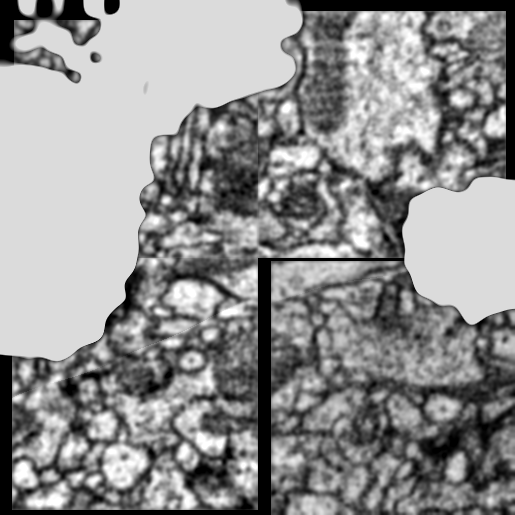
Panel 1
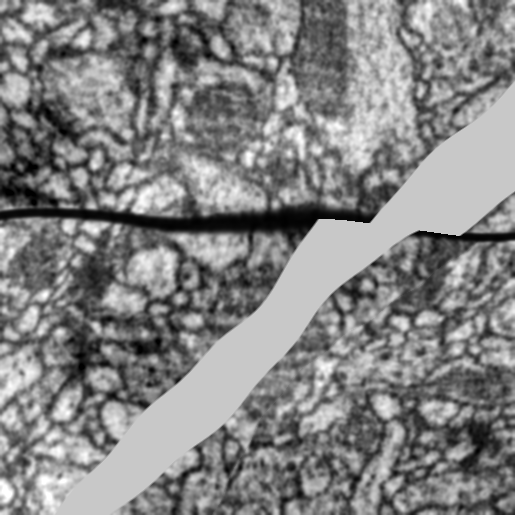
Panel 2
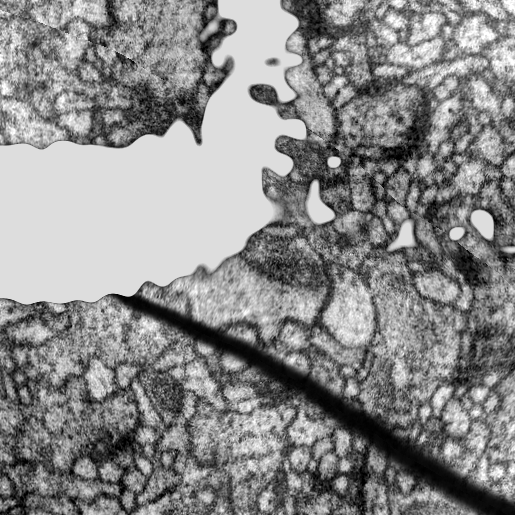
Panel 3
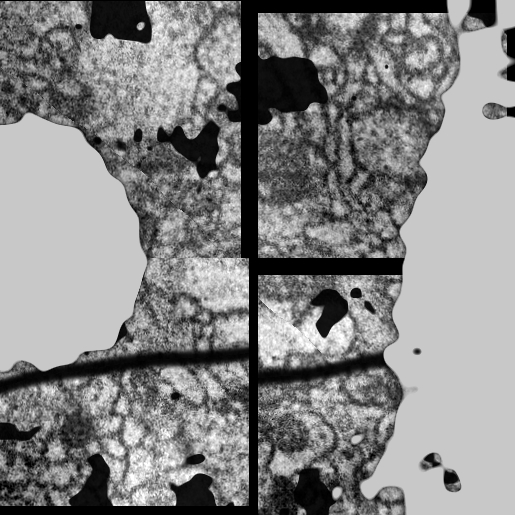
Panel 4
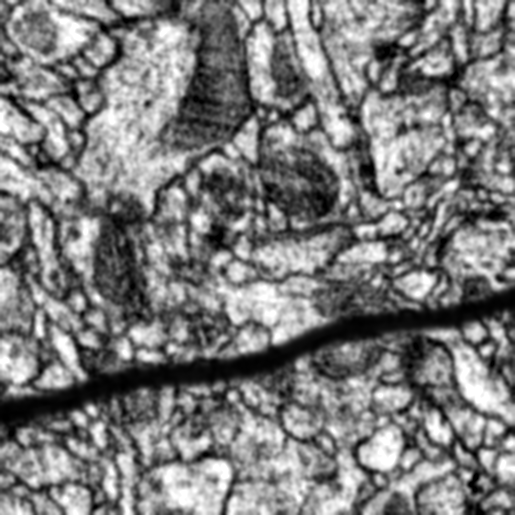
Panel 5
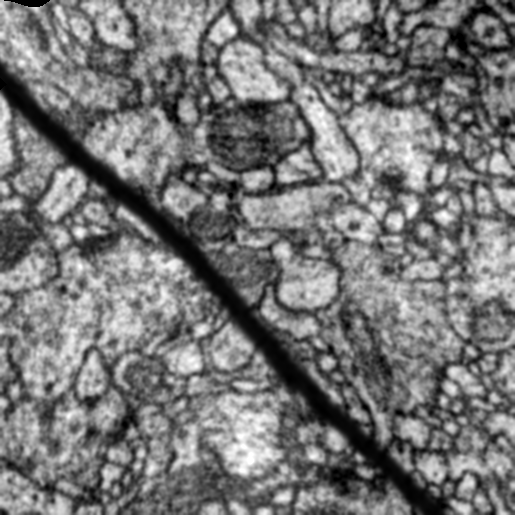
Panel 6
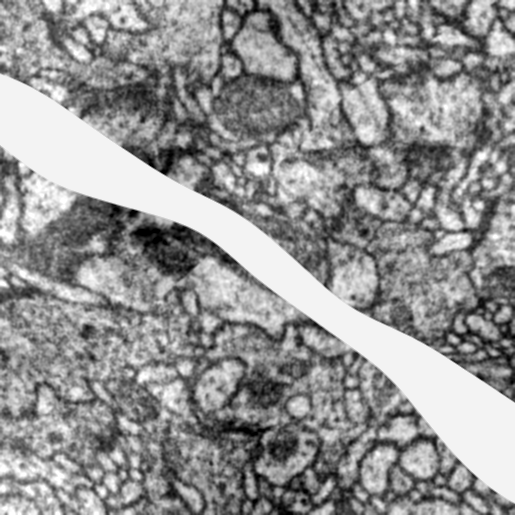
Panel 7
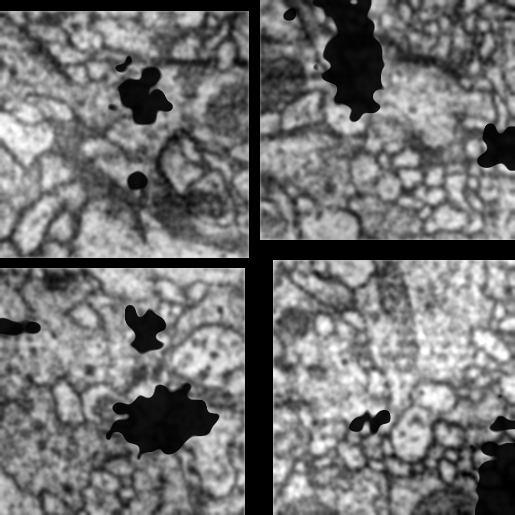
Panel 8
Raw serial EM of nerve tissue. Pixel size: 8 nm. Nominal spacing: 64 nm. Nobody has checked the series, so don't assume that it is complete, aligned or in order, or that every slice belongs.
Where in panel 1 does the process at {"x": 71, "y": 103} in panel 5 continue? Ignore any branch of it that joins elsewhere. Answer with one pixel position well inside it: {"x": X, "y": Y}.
{"x": 483, "y": 88}

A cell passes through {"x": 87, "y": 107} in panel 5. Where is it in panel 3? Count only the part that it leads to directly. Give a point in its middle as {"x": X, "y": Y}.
{"x": 80, "y": 123}

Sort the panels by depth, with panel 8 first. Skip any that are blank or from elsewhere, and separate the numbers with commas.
8, 6, 7, 3, 4, 1, 2, 5

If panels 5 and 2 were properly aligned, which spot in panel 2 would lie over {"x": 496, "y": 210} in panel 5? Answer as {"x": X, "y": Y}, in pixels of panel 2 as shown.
{"x": 9, "y": 188}

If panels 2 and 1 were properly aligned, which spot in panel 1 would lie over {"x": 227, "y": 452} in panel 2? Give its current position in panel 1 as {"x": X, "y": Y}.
{"x": 184, "y": 458}

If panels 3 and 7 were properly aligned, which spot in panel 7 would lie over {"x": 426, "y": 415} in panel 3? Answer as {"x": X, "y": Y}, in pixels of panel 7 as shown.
{"x": 452, "y": 333}

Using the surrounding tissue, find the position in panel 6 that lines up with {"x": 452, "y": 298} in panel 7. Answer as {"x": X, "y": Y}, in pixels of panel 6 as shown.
{"x": 429, "y": 342}

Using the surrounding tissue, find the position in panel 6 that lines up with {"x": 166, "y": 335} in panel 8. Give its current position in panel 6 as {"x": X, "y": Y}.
{"x": 205, "y": 323}

